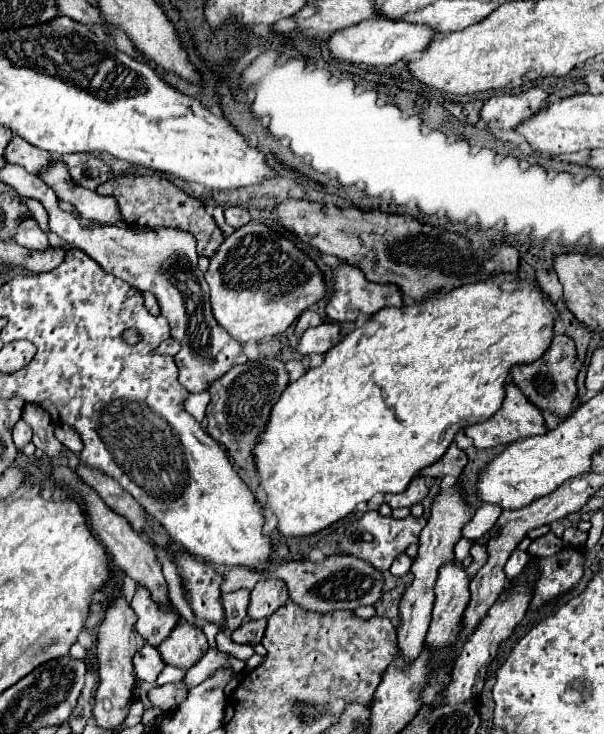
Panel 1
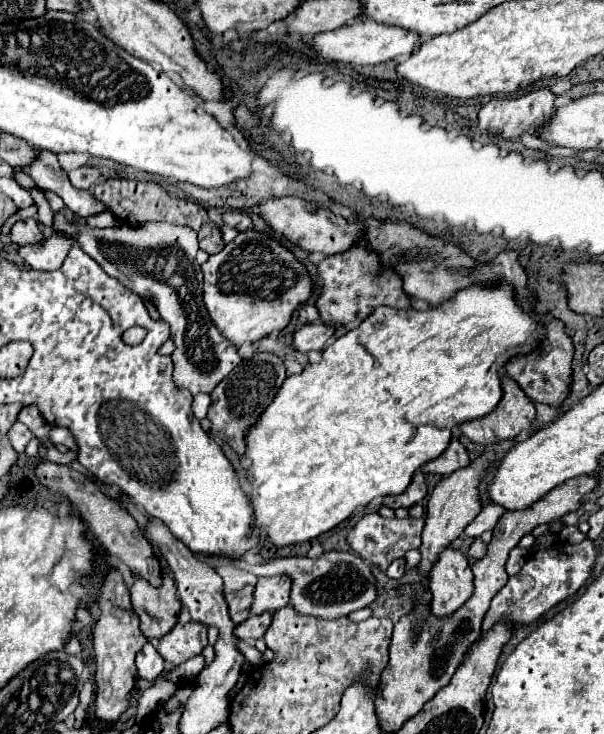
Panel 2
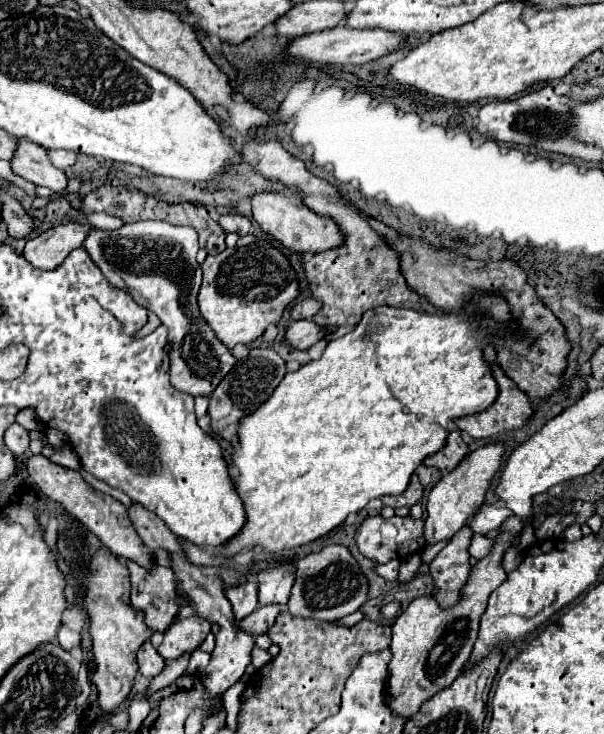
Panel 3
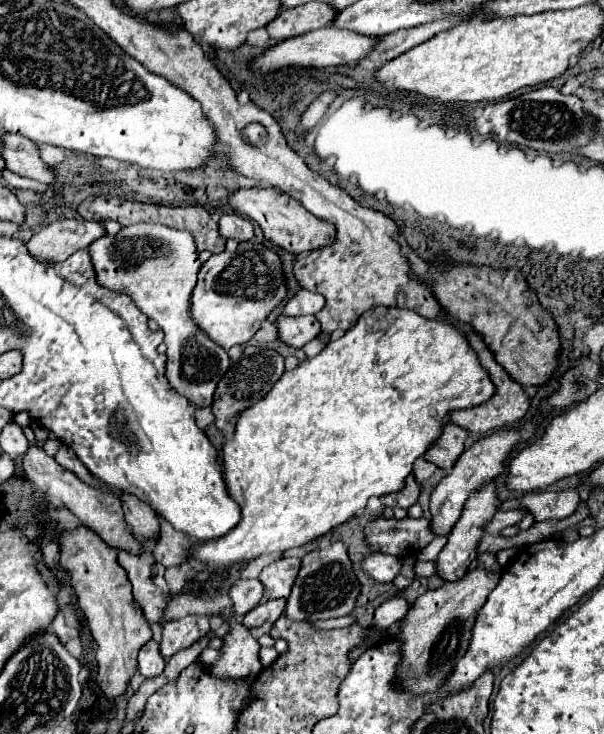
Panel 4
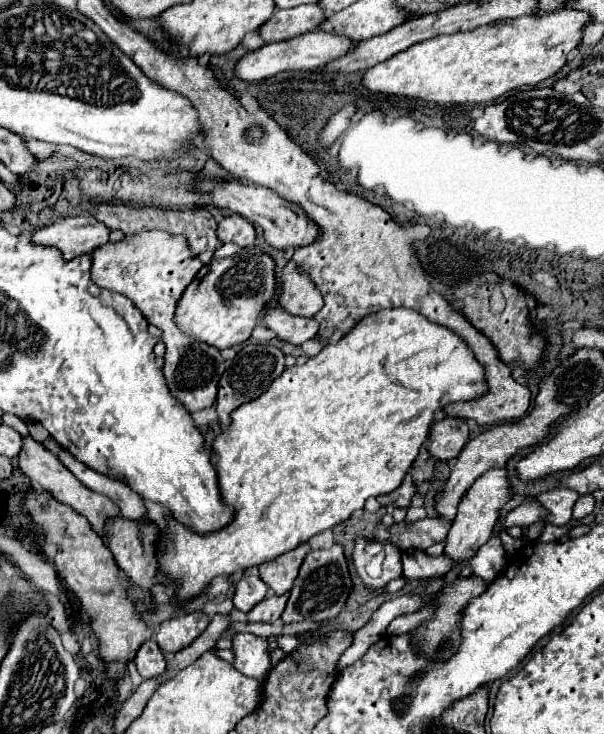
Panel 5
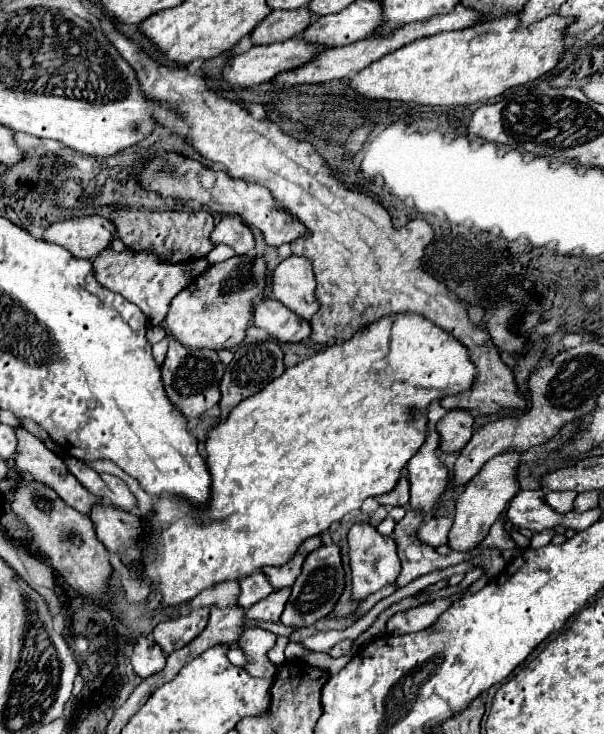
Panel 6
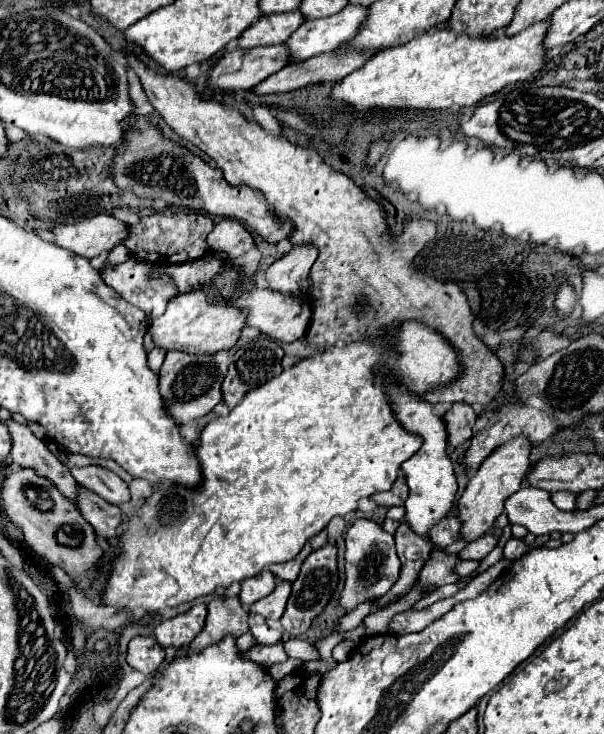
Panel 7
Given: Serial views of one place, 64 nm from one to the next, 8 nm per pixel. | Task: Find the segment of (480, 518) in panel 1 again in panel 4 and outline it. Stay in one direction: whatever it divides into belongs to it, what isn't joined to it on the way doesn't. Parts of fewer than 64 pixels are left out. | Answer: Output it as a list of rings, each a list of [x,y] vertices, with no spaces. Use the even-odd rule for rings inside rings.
[[[524,508],[508,510],[508,512],[498,510],[498,512],[494,514],[494,518],[488,522],[486,532],[488,532],[488,534],[492,534],[492,536],[500,536],[500,532],[502,532],[504,528],[514,526],[514,524],[520,524],[520,522],[522,522],[522,518],[524,518],[524,514],[526,514],[526,510],[524,510]]]

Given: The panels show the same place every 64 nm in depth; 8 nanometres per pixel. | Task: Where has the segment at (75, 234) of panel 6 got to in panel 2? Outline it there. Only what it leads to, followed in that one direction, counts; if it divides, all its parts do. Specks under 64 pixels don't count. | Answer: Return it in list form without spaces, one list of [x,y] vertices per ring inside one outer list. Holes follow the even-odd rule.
[[[56,232],[50,238],[40,240],[40,244],[26,244],[20,246],[20,256],[28,266],[34,270],[56,270],[62,266],[66,254],[76,242],[64,232]]]

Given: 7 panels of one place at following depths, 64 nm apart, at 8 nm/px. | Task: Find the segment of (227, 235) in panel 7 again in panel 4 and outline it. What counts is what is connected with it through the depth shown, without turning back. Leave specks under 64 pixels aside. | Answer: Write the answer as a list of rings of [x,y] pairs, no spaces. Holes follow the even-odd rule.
[[[224,214],[220,218],[220,234],[226,240],[236,240],[236,242],[248,242],[254,238],[254,226],[248,218],[240,214]]]

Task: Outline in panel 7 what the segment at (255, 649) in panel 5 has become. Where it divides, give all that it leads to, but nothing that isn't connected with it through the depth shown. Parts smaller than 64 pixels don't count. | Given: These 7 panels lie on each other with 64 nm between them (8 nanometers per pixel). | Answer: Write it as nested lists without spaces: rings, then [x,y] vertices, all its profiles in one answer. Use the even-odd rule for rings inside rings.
[[[264,622],[260,626],[252,626],[250,632],[256,638],[256,642],[262,644],[262,646],[272,646],[272,644],[282,640],[282,630],[276,624],[270,624],[270,622]]]

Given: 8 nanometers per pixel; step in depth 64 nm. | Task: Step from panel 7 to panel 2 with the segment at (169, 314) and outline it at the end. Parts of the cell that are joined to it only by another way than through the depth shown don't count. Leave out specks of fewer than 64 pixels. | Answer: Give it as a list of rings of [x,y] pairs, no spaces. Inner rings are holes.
[[[254,230],[240,232],[232,244],[226,244],[222,252],[210,256],[208,262],[202,264],[202,272],[204,272],[204,306],[208,310],[208,316],[222,332],[222,336],[228,338],[228,342],[234,346],[240,346],[244,342],[258,342],[272,330],[282,330],[288,324],[292,312],[300,304],[304,304],[312,294],[312,282],[308,278],[308,272],[294,258],[294,254],[288,252],[276,238]]]

